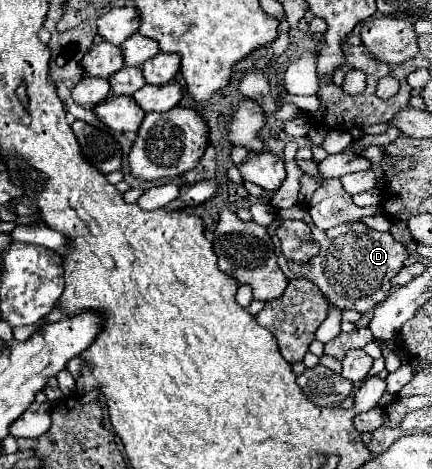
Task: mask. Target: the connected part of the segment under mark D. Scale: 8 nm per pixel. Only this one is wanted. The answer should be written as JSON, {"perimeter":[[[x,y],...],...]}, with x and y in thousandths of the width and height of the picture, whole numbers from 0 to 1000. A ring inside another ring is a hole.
{"perimeter":[[[681,435],[676,443],[644,448],[639,456],[644,461],[630,469],[618,495],[630,505],[637,522],[644,567],[648,567],[648,576],[657,580],[657,588],[667,597],[704,588],[745,618],[745,627],[769,644],[769,652],[801,657],[801,661],[824,661],[824,665],[852,665],[870,648],[880,648],[889,635],[898,635],[898,627],[907,618],[903,593],[921,584],[921,576],[935,567],[935,554],[944,546],[940,529],[926,525],[926,516],[917,516],[903,503],[903,495],[856,490],[833,469],[829,473],[787,478],[787,482],[750,495],[750,490],[738,490],[722,478],[713,443],[699,439],[699,435]],[[653,465],[690,465],[690,469],[713,473],[725,505],[741,520],[736,544],[715,557],[711,571],[701,571],[701,565],[697,569],[694,563],[683,559],[667,559],[657,550],[648,529],[648,514],[639,507],[639,488]]]}

